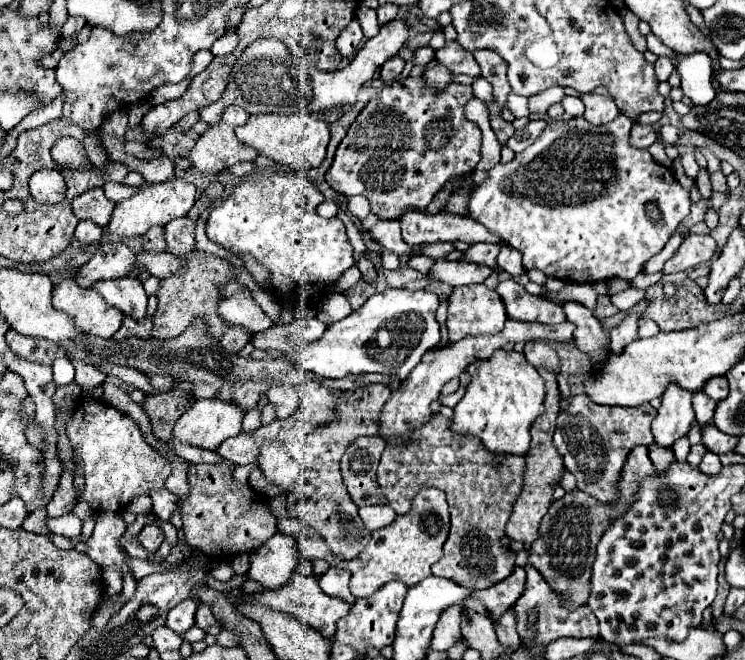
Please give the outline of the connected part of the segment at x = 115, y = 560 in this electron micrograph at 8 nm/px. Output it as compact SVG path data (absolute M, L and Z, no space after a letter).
M100 512L96 520L96 530L86 540L86 554L102 568L114 566L122 574L128 574L128 562L124 558L124 550L116 544L116 538L126 530L126 522L112 512Z

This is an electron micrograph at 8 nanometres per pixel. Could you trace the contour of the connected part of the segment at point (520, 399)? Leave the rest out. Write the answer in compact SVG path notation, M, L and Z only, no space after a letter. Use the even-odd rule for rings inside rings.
M496 350L492 358L472 362L468 366L466 374L470 376L470 384L466 388L464 398L454 407L454 418L452 418L452 430L460 434L474 434L482 440L482 444L496 454L520 454L524 456L530 446L530 426L538 414L544 412L544 380L540 378L538 370L526 360L524 352L516 350Z

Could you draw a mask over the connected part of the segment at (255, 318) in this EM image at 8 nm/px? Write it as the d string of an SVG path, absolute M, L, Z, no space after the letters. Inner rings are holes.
M240 290L234 296L222 298L218 302L218 316L230 326L240 326L244 328L248 334L258 334L268 330L274 322L262 312L262 308L258 306L258 302L254 300L252 292Z

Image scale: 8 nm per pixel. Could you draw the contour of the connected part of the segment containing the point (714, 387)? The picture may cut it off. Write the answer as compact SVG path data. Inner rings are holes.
M710 378L710 382L706 382L701 391L713 400L720 401L727 397L729 385L726 378Z

